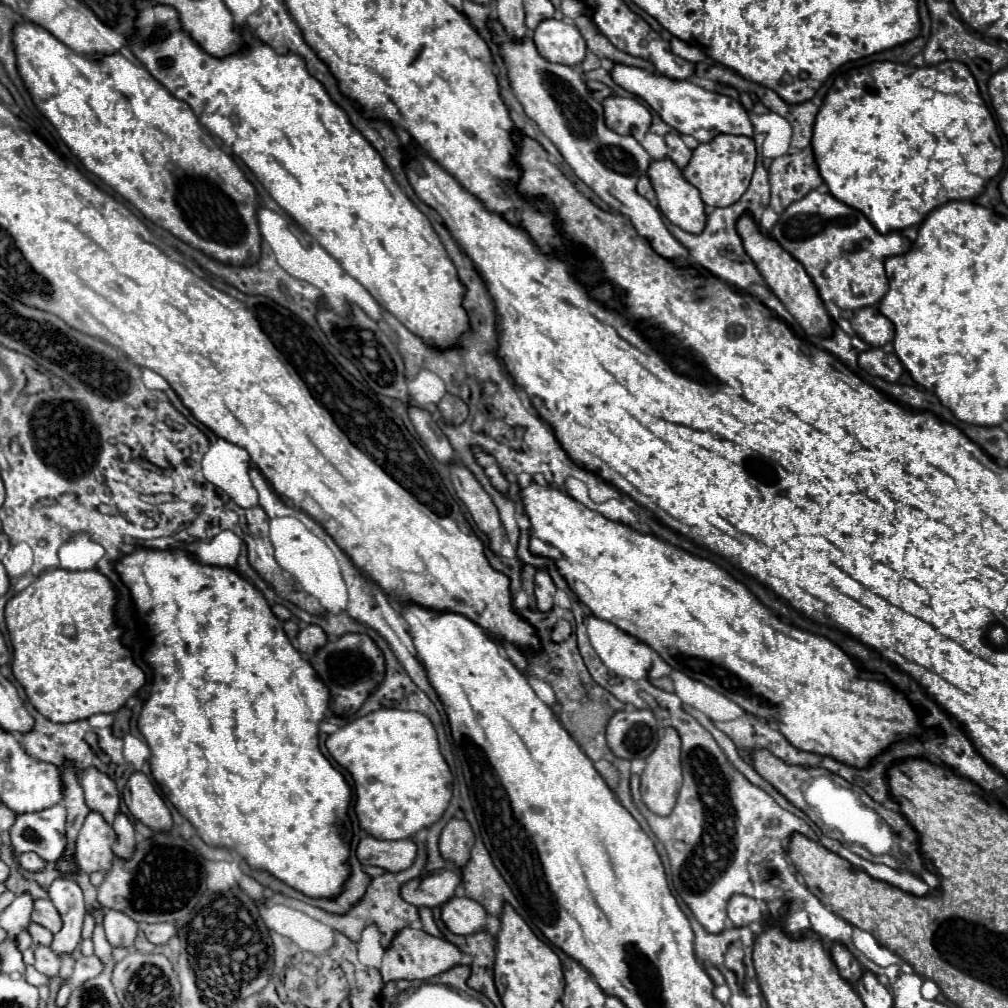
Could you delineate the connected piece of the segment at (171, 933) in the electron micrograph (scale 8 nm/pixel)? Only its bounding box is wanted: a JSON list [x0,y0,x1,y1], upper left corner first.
[141,923,175,945]

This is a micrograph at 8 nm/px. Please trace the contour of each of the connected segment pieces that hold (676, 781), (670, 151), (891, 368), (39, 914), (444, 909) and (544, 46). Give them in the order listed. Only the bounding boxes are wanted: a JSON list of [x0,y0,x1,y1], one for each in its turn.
[[641,727,681,815],[665,133,691,169],[859,349,903,381],[31,899,61,933],[441,897,485,935],[533,19,585,65]]

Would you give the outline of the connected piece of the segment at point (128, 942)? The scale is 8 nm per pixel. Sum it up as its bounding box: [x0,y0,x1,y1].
[103,909,139,949]

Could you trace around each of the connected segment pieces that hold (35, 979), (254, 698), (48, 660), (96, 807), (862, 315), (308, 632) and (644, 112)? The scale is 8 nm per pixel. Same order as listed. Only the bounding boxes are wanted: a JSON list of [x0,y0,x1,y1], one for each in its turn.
[[25,967,49,987],[115,547,351,897],[4,569,145,723],[81,769,119,825],[851,305,895,347],[297,625,327,657],[601,95,651,141]]

